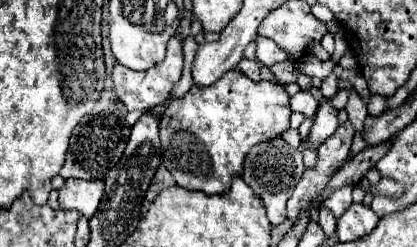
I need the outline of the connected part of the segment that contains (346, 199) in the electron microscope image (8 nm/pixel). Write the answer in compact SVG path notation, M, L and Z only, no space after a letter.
M342 186L340 190L334 190L332 194L326 196L326 200L322 204L326 208L330 208L336 214L336 218L340 218L352 204L352 186Z

